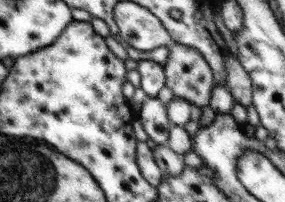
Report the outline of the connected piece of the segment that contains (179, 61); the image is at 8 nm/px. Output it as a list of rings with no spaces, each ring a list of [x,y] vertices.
[[[176,41],[168,44],[167,48],[170,56],[163,65],[165,86],[172,90],[175,97],[193,106],[208,105],[215,80],[201,52]]]

